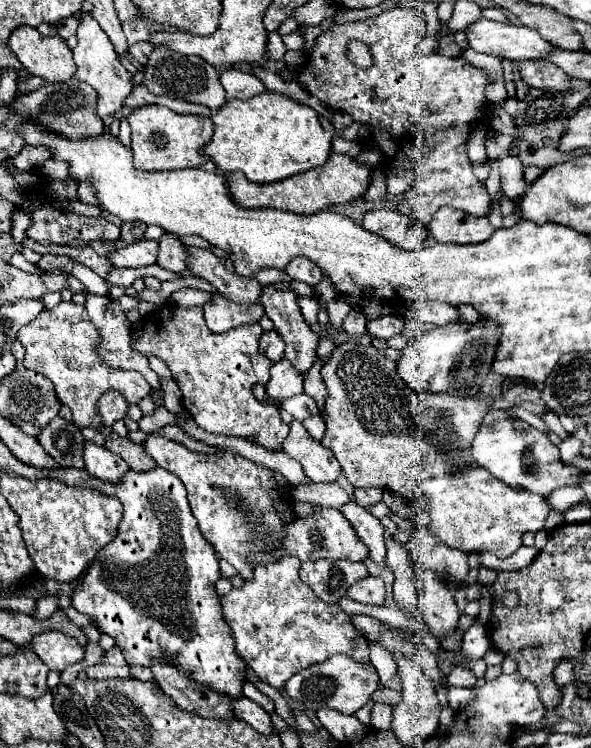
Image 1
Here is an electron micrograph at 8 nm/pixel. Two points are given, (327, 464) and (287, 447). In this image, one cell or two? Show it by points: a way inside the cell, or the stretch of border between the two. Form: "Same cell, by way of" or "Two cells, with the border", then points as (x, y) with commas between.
Same cell, by way of (307, 450)

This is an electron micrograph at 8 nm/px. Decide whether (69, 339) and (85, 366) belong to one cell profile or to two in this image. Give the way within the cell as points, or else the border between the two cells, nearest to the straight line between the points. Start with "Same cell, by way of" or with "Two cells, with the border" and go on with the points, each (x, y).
Same cell, by way of (82, 347), (84, 357)

